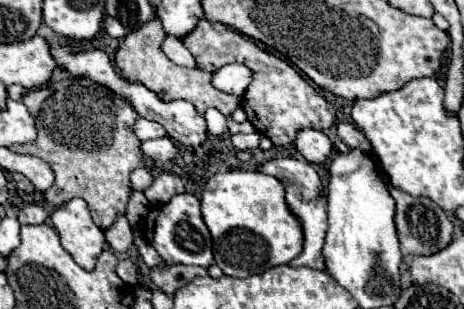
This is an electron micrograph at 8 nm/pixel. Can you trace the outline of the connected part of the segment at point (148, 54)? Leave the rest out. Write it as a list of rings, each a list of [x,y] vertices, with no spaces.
[[[152,19],[150,23],[140,27],[134,35],[128,35],[128,37],[120,39],[120,45],[118,45],[118,51],[116,51],[116,57],[114,57],[116,69],[128,79],[144,83],[148,89],[156,91],[166,101],[186,99],[186,101],[196,105],[198,113],[204,113],[208,107],[216,107],[224,115],[232,113],[240,105],[240,99],[214,89],[212,83],[210,83],[210,73],[200,71],[200,69],[186,69],[186,67],[174,65],[160,49],[164,37],[166,37],[166,33],[162,29],[162,23],[158,19]]]

